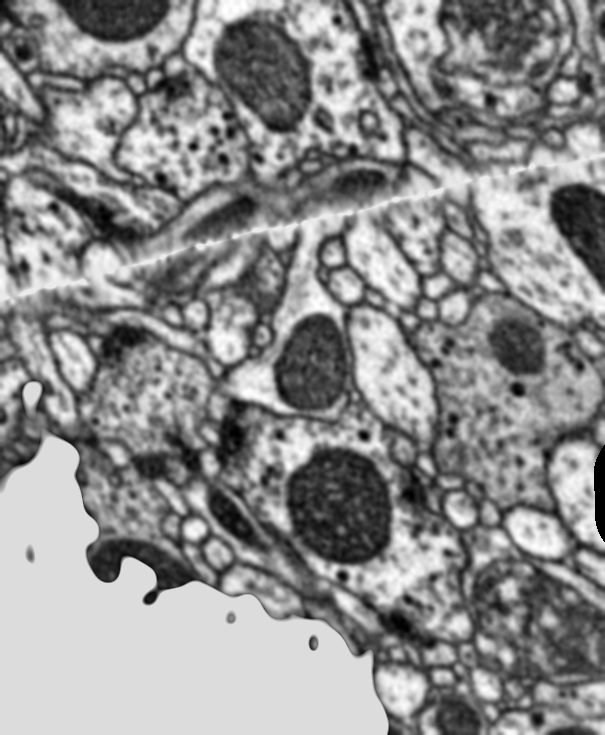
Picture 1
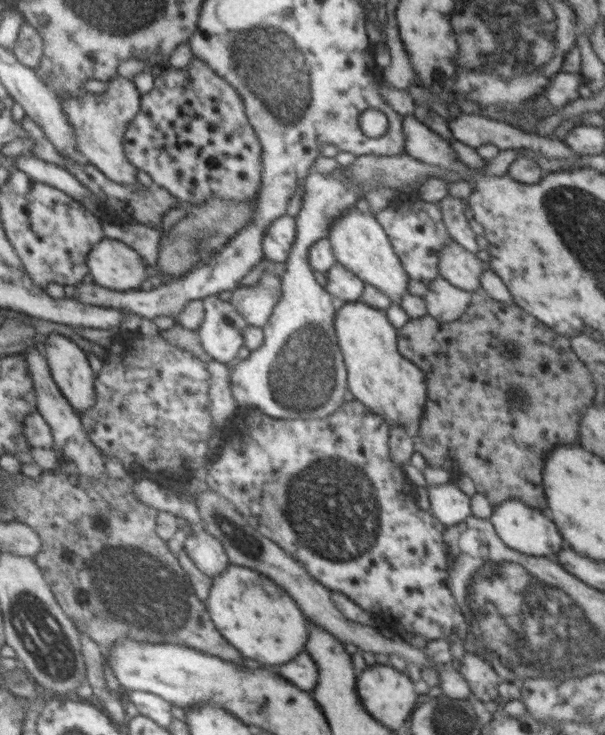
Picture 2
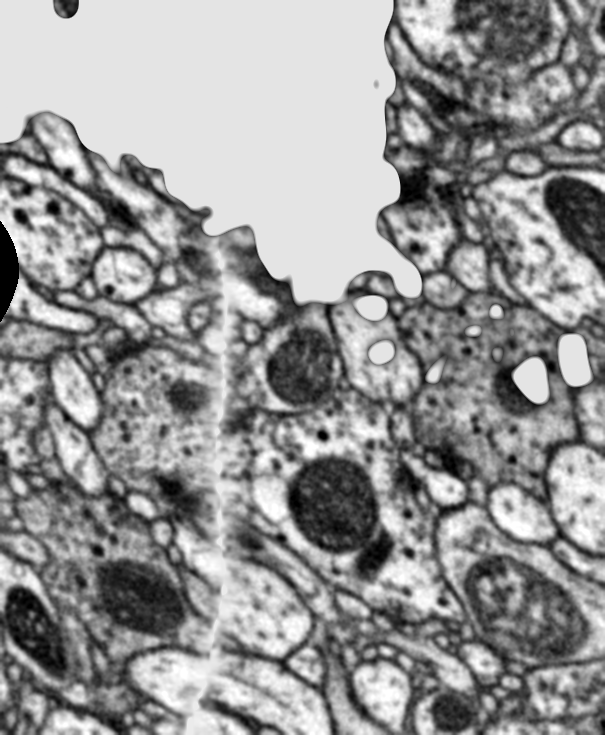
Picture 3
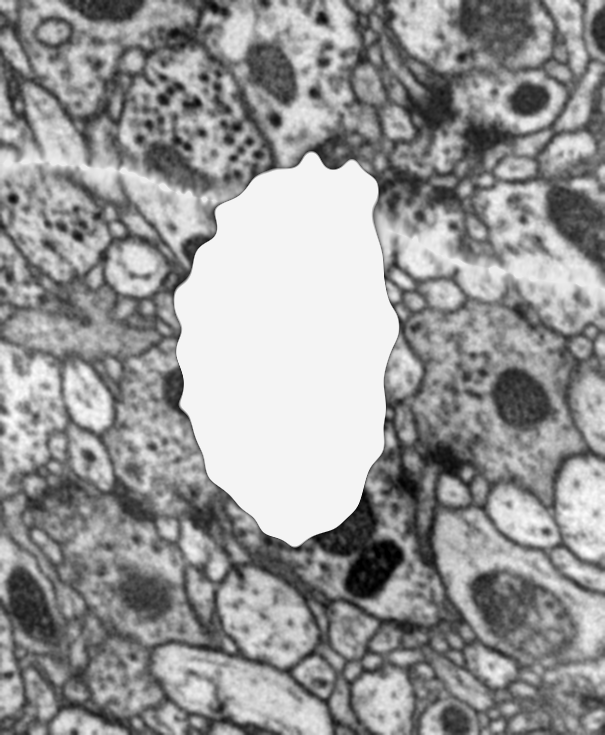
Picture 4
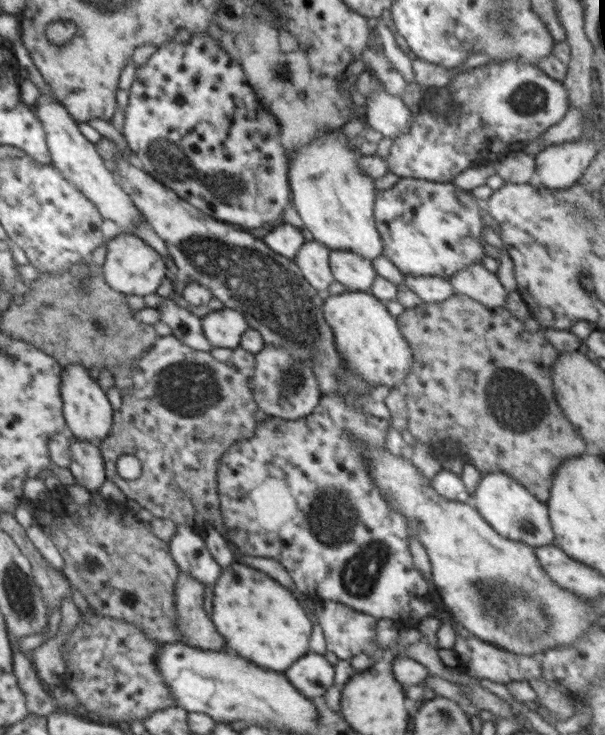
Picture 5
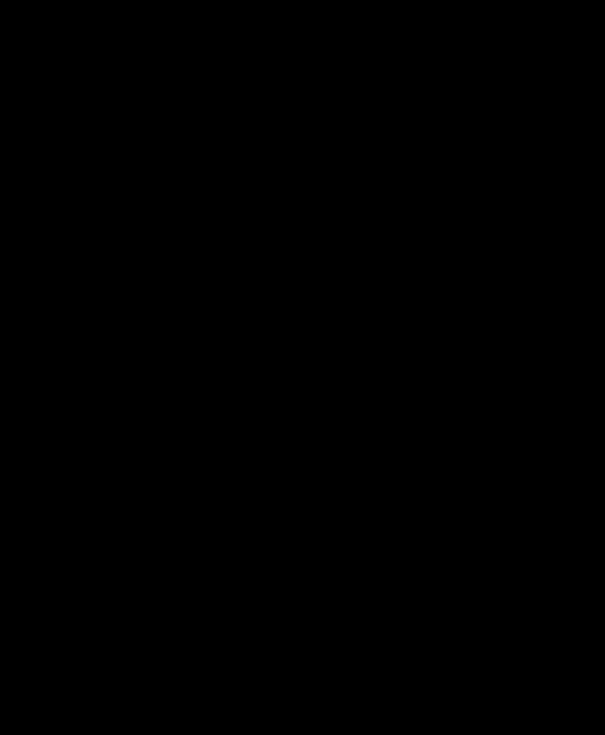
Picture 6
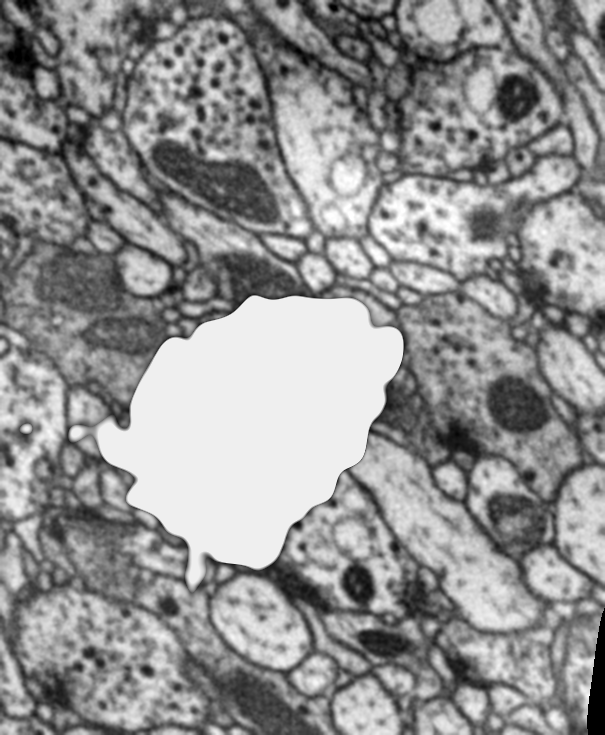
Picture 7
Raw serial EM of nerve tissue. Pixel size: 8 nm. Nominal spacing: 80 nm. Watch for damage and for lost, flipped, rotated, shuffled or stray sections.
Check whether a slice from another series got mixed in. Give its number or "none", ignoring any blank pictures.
none

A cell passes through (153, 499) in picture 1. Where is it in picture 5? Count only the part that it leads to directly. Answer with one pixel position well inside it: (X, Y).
(127, 574)

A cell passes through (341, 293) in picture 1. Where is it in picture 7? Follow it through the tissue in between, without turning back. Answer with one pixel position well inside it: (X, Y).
(346, 256)

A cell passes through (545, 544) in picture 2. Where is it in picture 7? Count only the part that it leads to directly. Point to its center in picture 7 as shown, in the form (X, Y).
(517, 521)

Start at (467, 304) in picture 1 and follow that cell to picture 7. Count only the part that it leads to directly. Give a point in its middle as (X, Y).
(427, 280)

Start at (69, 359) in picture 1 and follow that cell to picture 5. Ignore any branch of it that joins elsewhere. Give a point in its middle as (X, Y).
(86, 407)

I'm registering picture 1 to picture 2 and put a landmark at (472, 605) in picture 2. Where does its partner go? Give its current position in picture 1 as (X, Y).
(479, 603)

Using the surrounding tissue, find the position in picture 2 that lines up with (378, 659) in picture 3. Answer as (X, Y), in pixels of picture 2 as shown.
(377, 666)

